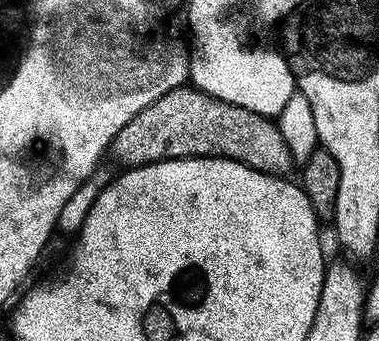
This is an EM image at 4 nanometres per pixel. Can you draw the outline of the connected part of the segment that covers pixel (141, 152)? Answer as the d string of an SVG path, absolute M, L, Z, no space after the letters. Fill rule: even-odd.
M183 86L168 90L152 106L140 110L120 134L116 134L112 145L112 156L119 160L123 169L138 168L142 164L155 164L161 160L190 160L194 156L215 156L232 162L240 162L252 170L269 172L272 176L285 177L290 167L296 164L293 154L289 152L281 130L271 117L261 116L244 106L229 104L212 98L206 92L193 86Z

